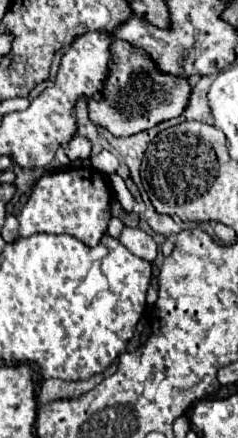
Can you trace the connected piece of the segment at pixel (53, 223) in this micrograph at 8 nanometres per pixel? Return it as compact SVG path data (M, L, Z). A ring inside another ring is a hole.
M77 167L57 173L43 175L33 193L23 207L19 219L19 233L21 237L31 237L37 233L69 233L89 247L95 247L99 239L107 233L107 221L111 217L111 189L105 181L105 175L95 167Z

